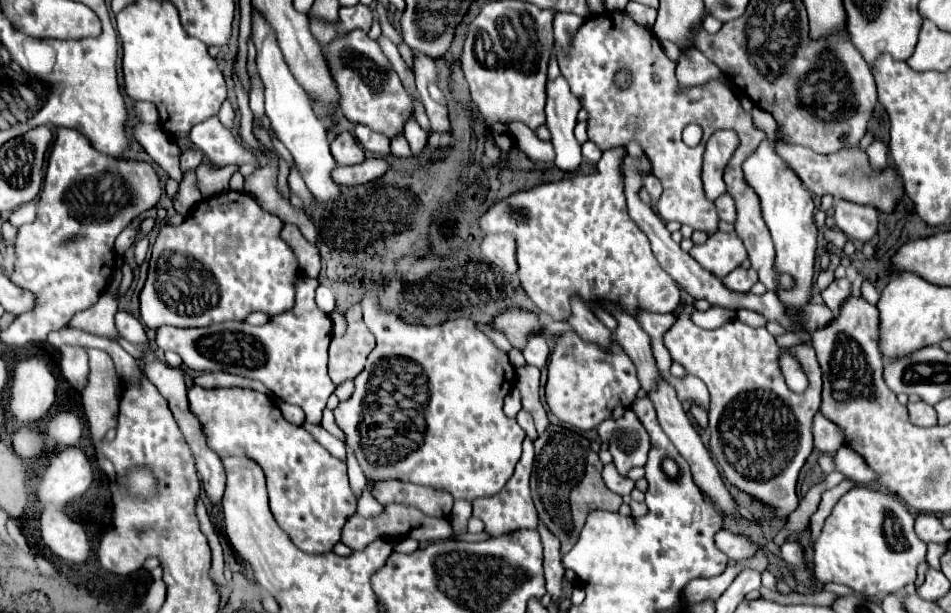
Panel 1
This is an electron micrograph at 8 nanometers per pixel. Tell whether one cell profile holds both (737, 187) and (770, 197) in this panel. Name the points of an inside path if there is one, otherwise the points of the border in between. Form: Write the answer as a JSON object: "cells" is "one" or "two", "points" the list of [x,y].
{"cells":"two","points":[[766,139],[763,139],[757,150],[743,163],[742,170],[747,183],[751,185],[754,192],[759,196],[763,219],[770,231],[775,252]]}

